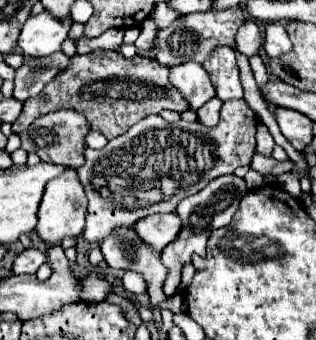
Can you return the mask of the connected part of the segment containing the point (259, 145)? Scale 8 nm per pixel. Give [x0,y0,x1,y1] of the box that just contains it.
[256,123,274,157]

